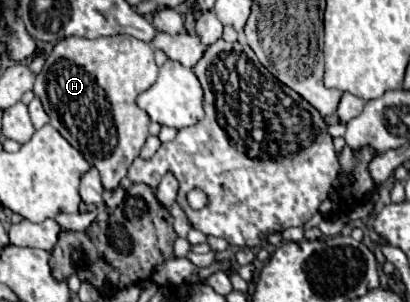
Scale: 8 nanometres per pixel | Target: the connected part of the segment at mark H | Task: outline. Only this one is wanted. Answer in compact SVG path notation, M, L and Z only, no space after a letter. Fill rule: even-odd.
M114 35L94 41L66 37L54 45L40 75L36 75L32 91L42 101L50 125L78 149L90 165L98 167L106 191L114 191L120 185L148 137L150 117L136 105L136 97L156 81L156 75L154 49L132 35Z

